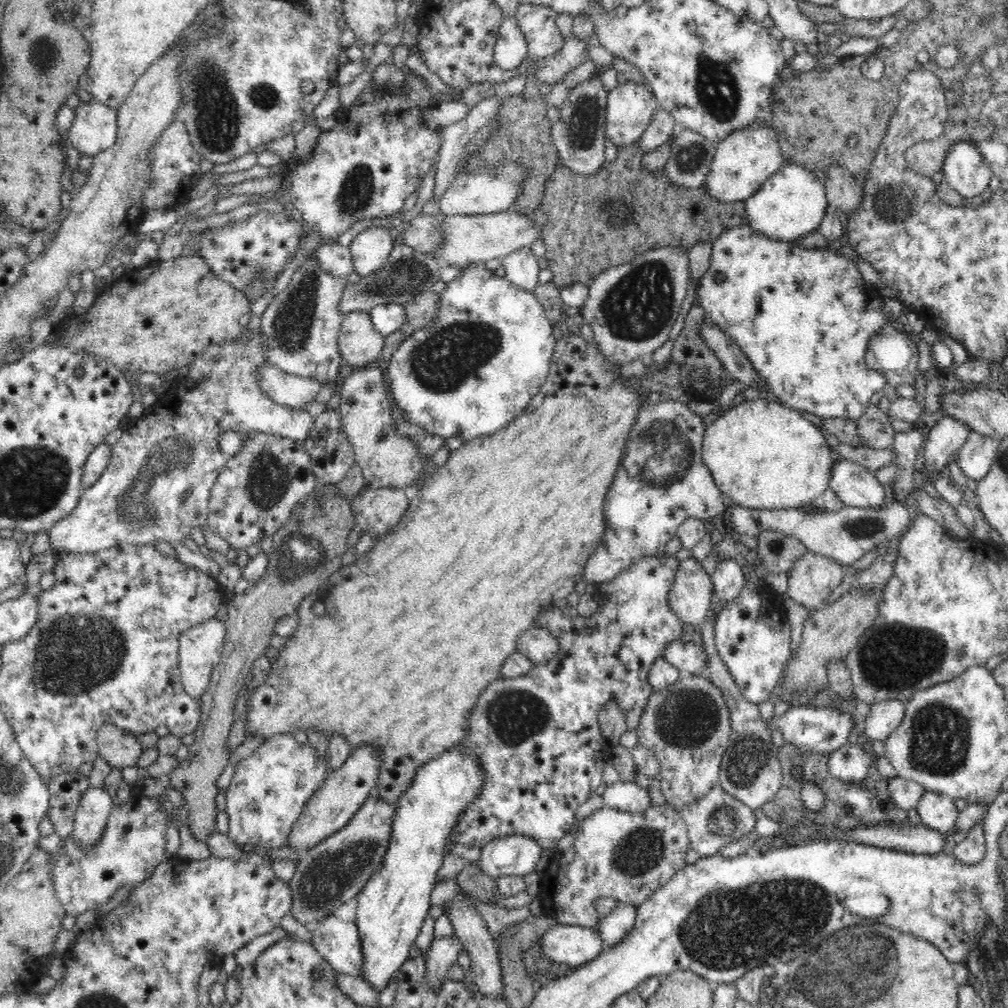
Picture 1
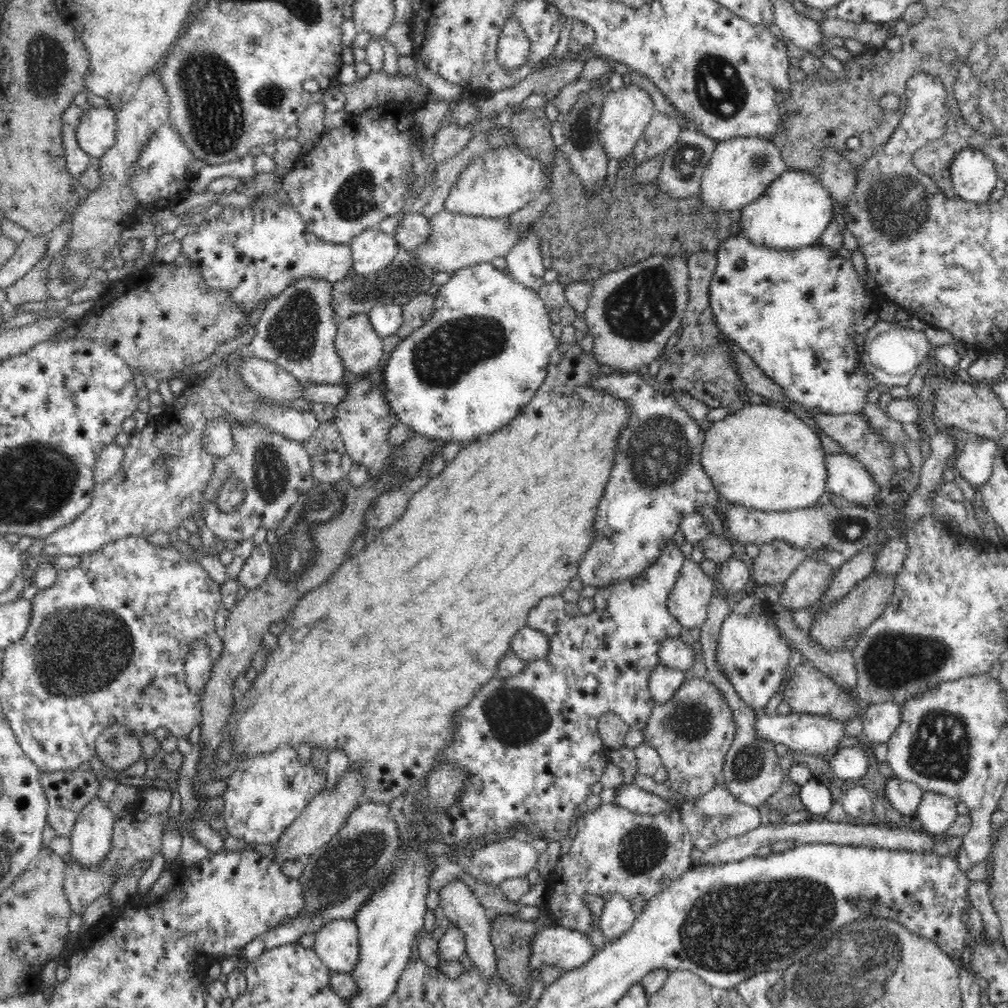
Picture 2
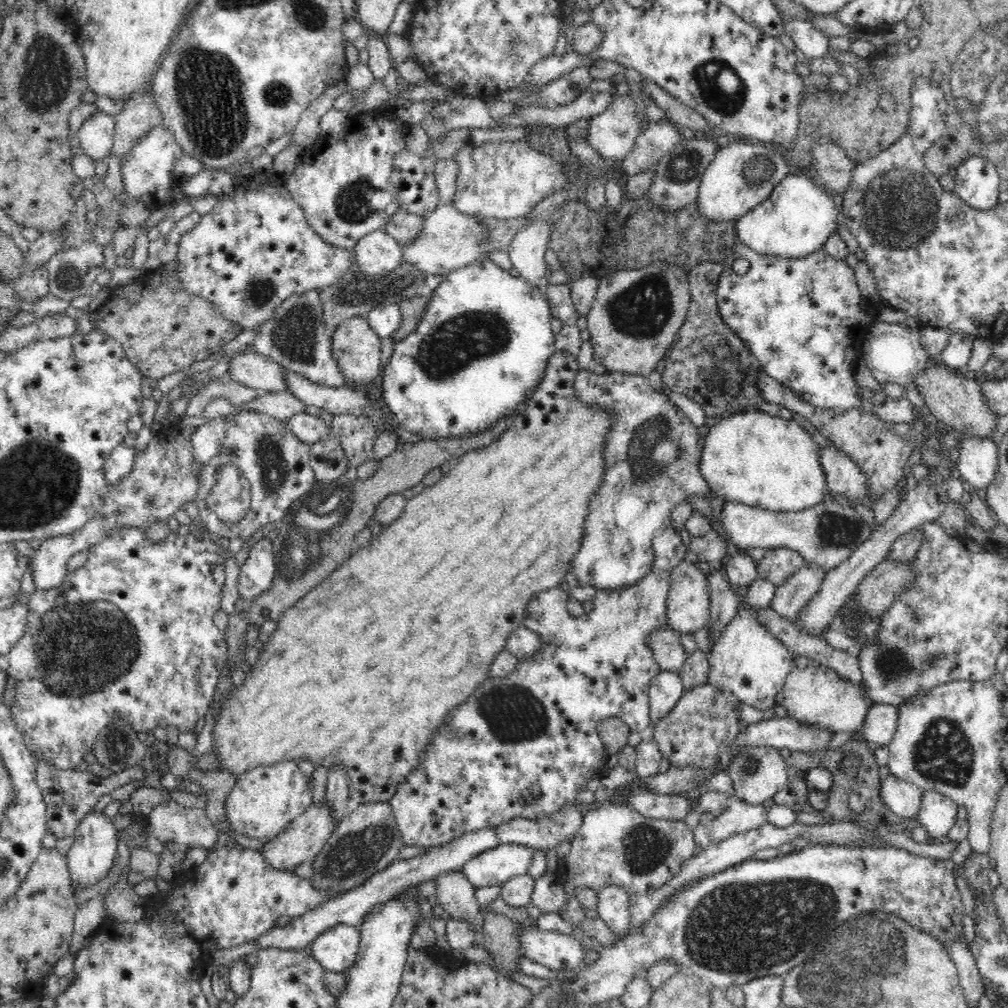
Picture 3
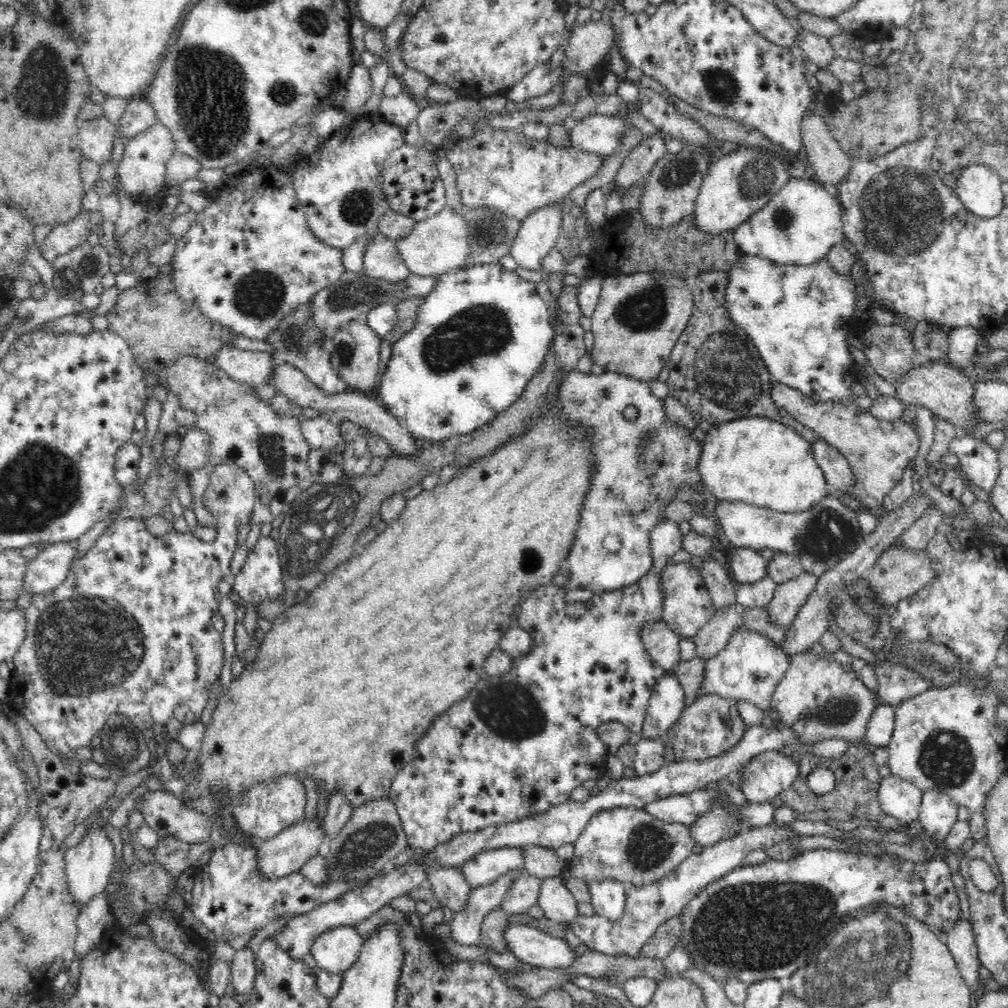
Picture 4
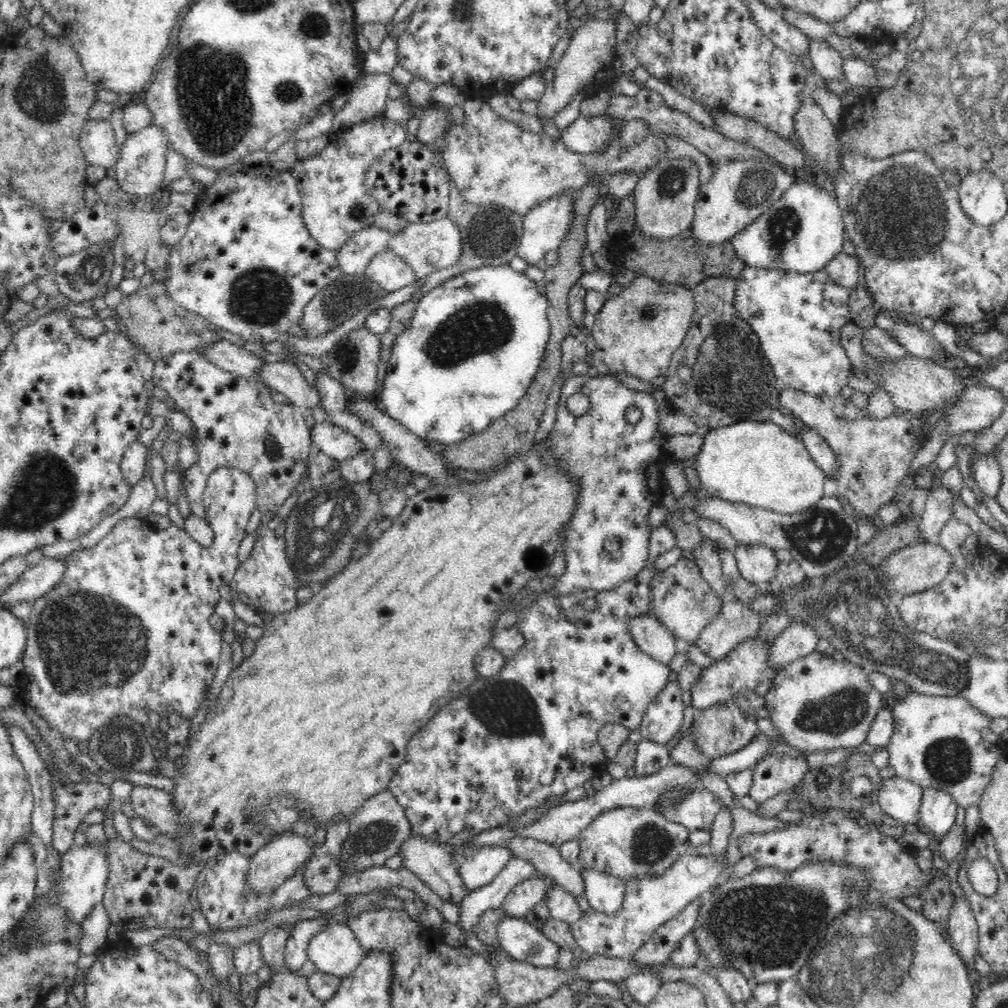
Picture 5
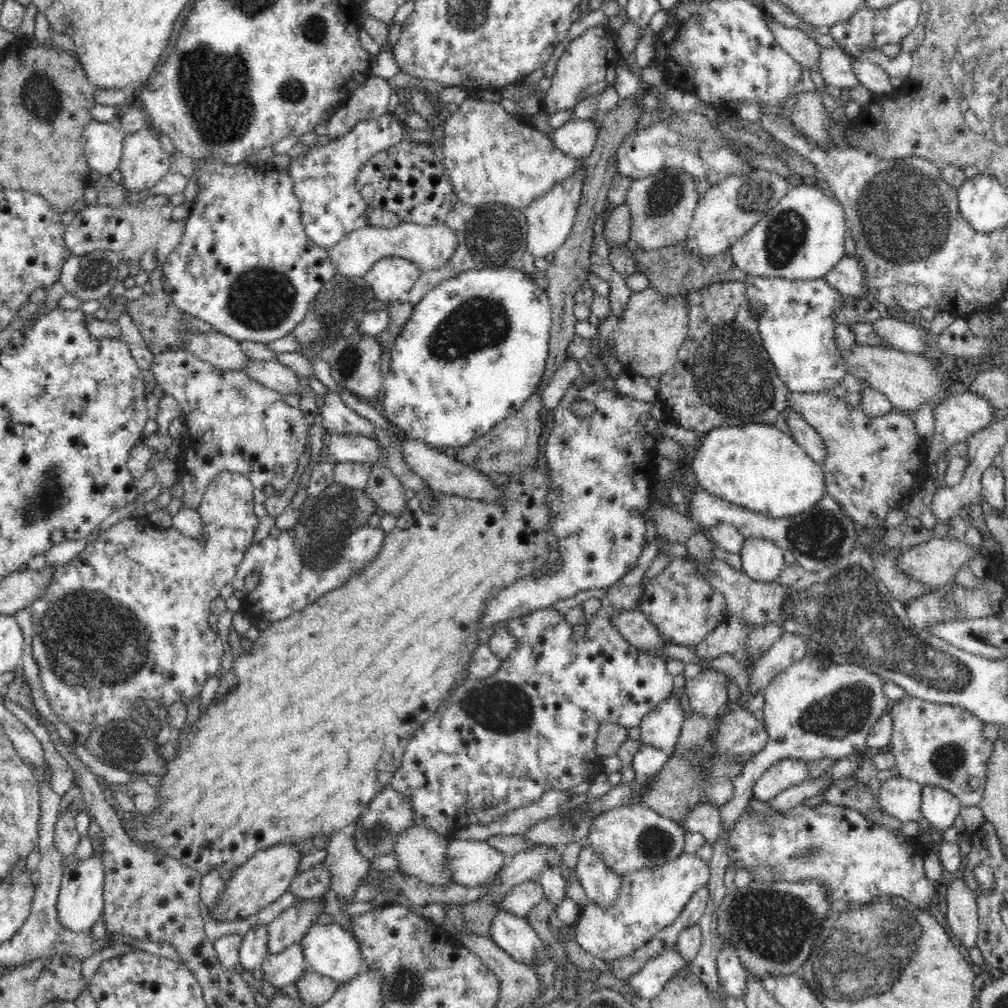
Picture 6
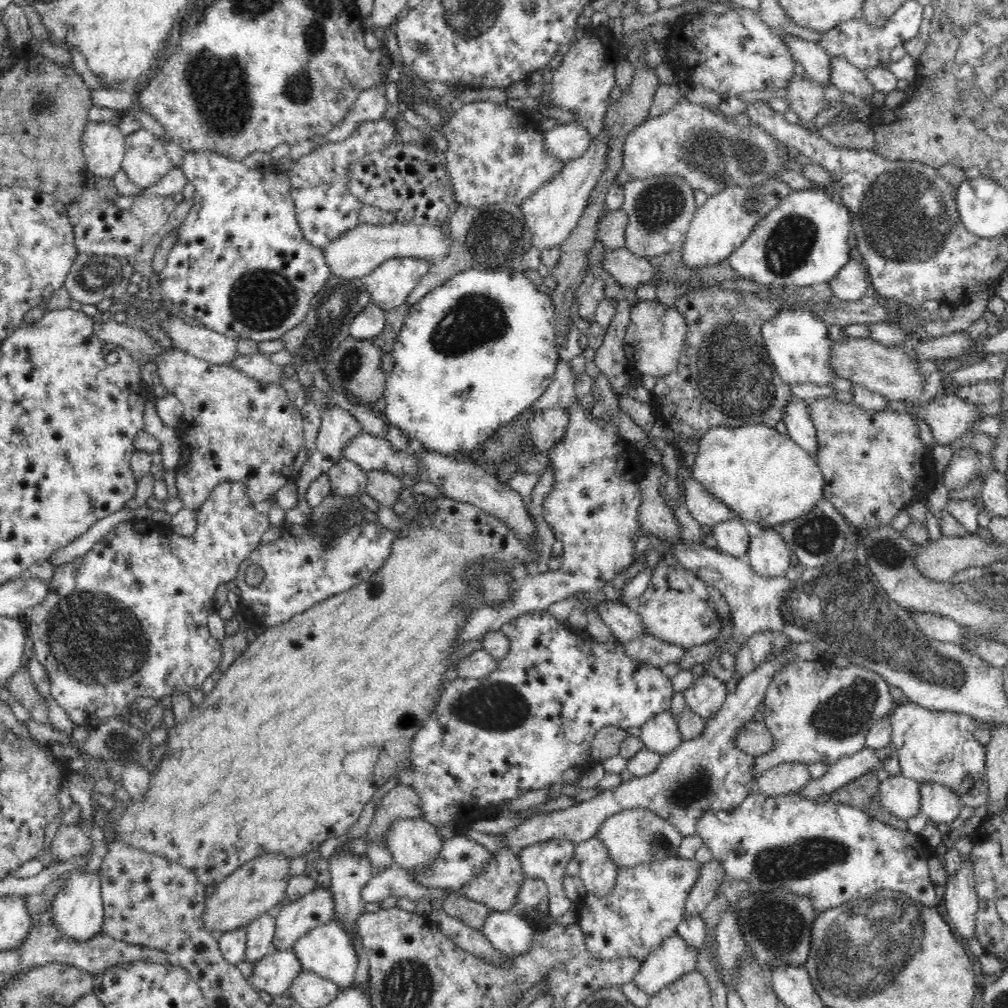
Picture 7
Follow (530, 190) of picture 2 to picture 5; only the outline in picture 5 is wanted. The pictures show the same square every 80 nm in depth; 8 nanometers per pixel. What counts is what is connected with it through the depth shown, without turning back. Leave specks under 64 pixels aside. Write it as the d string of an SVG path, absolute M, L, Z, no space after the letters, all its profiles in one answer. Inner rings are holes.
M470 97L462 105L466 114L466 121L463 126L459 126L455 121L452 122L444 138L442 165L450 179L455 183L457 190L460 192L462 199L470 207L479 208L488 205L502 205L509 208L512 212L522 217L534 206L538 206L561 196L567 191L576 191L582 189L593 177L592 176L610 176L622 171L636 171L636 173L645 174L646 171L652 170L662 158L668 156L668 149L664 140L658 137L659 130L653 134L650 132L647 138L641 144L633 145L626 151L612 146L604 152L596 151L592 154L577 154L565 148L560 140L554 140L546 134L538 135L532 132L523 131L518 128L513 121L506 121L493 111L485 103L484 99Z

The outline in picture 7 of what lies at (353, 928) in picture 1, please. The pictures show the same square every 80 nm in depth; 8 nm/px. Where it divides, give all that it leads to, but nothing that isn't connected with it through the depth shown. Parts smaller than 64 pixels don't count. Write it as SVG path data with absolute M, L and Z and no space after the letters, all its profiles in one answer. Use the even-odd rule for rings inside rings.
M328 921L320 926L309 929L303 934L296 944L292 946L296 958L302 963L304 971L313 972L315 975L335 982L340 988L348 987L356 978L358 956L354 949L353 940L336 921Z

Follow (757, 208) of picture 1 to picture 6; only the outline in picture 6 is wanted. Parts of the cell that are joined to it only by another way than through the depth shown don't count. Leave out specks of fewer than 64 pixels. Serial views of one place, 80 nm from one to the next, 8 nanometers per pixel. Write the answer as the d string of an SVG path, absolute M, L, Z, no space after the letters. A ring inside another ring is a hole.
M804 180L791 186L780 204L770 209L740 240L731 246L731 259L747 275L814 280L828 272L846 256L845 210L825 196L824 185Z

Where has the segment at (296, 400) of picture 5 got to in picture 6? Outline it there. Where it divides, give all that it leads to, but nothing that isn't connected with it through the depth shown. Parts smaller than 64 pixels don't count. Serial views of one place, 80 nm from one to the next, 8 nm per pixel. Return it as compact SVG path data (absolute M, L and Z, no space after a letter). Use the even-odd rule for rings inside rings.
M251 359L244 368L250 378L266 385L266 388L276 390L282 395L298 394L304 396L301 379L292 368L279 361L260 361Z

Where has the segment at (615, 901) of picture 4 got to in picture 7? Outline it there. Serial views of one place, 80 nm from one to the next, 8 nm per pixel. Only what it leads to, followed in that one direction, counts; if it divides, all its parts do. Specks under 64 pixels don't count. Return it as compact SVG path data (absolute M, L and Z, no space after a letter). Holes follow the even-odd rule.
M594 836L575 846L575 856L579 862L578 876L584 883L586 894L597 897L608 896L617 880L617 866L598 837Z

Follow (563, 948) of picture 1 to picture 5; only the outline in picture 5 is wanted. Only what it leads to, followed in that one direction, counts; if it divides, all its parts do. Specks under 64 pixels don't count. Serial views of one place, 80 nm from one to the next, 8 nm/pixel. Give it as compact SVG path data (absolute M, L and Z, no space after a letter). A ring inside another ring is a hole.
M505 915L498 924L498 942L514 960L537 967L554 967L560 947L524 918Z

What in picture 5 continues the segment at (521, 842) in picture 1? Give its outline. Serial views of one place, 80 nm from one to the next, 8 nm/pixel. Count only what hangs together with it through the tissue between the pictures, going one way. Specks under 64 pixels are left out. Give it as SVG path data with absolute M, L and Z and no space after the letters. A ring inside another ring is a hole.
M463 843L456 846L456 854L452 859L458 865L464 886L468 891L473 891L493 882L514 858L506 845L473 848Z

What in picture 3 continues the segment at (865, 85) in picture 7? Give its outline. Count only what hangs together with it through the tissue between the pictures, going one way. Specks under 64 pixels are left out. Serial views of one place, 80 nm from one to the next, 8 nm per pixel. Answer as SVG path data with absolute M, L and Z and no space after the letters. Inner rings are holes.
M783 18L783 32L790 36L806 56L822 58L828 53L829 38L821 30L814 28L810 19Z

